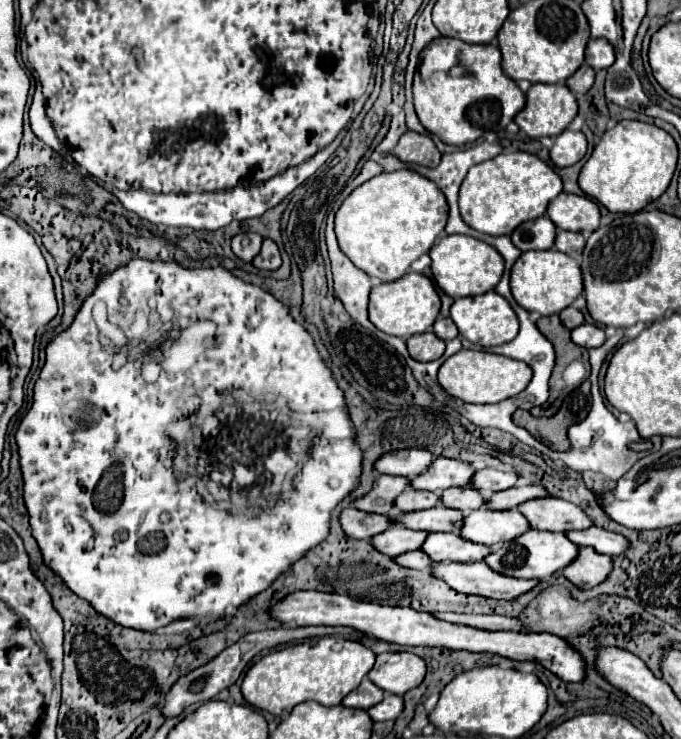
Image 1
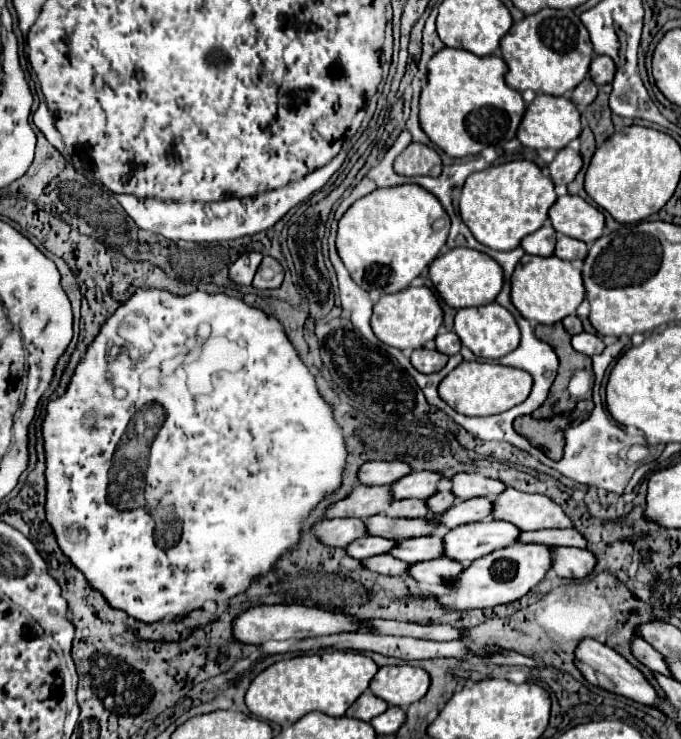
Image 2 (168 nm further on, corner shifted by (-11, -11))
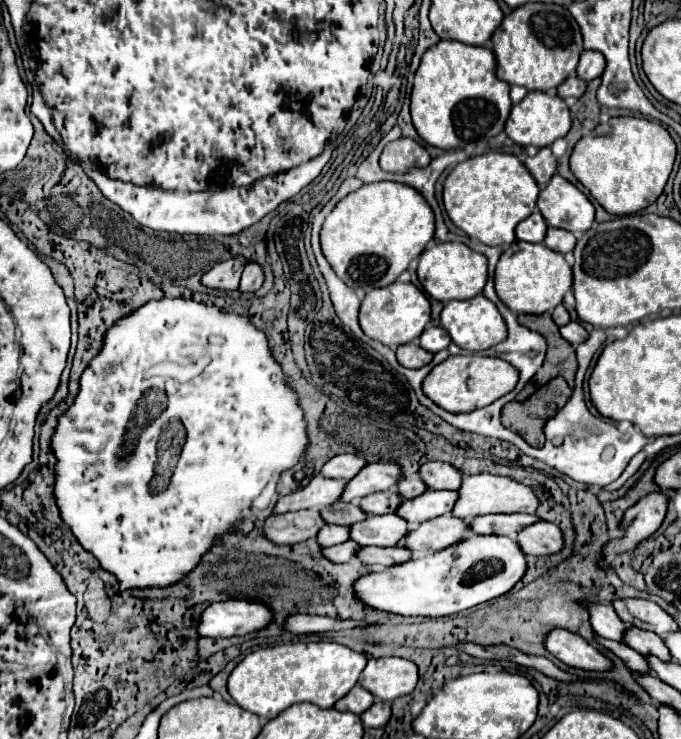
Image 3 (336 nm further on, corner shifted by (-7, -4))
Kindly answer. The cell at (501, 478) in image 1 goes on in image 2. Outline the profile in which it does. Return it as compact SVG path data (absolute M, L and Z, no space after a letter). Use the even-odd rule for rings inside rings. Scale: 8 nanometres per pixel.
M457 473L451 477L453 489L451 493L455 493L457 501L467 501L471 497L487 497L487 495L499 495L505 485L497 479L489 479L483 475L475 475L475 473Z

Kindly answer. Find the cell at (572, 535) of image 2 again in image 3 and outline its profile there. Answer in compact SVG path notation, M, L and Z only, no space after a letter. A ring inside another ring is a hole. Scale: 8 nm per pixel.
M493 514L475 518L471 528L475 534L499 534L499 536L517 536L525 526L541 522L539 516L533 514Z

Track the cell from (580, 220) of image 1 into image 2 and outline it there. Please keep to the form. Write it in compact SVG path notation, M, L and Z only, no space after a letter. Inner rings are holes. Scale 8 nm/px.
M571 193L557 197L557 201L551 205L549 221L555 227L555 231L579 239L587 245L599 239L605 227L603 213L579 195Z

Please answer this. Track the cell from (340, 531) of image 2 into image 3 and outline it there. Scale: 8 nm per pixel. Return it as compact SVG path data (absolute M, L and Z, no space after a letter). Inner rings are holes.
M297 510L287 514L273 514L265 520L265 536L279 544L299 544L309 538L317 538L319 530L327 522L317 510Z

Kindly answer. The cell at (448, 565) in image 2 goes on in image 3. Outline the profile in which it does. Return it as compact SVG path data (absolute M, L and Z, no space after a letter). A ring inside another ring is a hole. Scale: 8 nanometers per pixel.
M405 546L395 548L361 548L359 560L369 571L387 570L395 564L405 564L411 560L411 550Z

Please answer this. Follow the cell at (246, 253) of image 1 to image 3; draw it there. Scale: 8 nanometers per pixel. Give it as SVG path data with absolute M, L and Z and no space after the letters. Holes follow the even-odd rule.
M235 256L231 260L219 262L215 264L205 276L203 276L203 284L209 288L221 288L221 290L237 290L239 282L241 282L241 272L243 266L247 264L247 258L243 256Z

